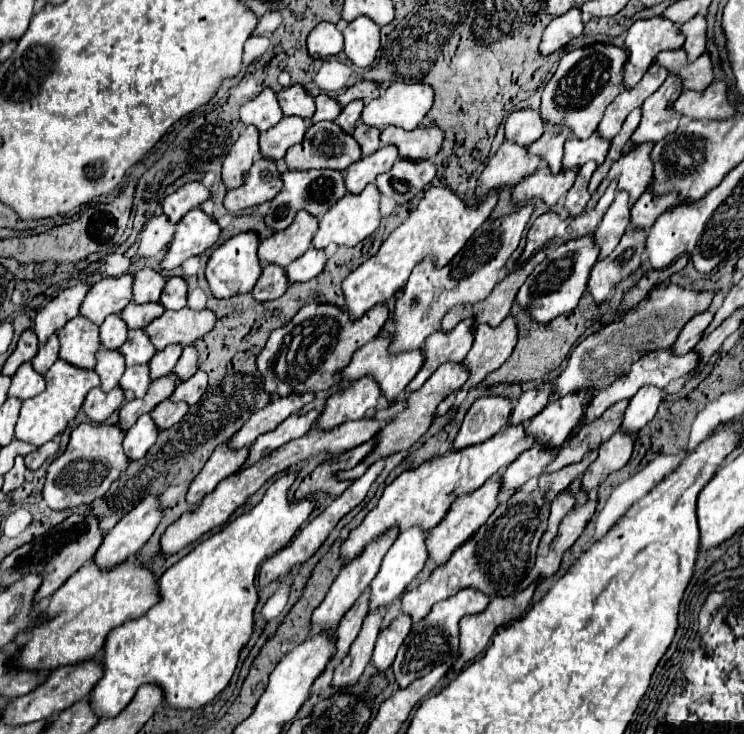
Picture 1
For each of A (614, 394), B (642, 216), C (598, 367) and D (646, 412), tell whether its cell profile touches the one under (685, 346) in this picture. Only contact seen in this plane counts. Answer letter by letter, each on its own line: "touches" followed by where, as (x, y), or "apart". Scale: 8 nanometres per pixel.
A: touches (677, 354)
B: apart
C: touches (684, 325)
D: apart

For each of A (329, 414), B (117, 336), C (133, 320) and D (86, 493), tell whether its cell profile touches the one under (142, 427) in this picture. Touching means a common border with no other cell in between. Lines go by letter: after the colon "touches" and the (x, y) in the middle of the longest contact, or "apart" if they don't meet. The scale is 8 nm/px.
A: apart
B: apart
C: apart
D: touches (122, 447)

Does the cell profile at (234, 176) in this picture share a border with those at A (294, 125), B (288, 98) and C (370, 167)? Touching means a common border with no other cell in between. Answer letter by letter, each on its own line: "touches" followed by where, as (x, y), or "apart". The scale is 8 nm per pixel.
A: touches (258, 144)
B: apart
C: apart

